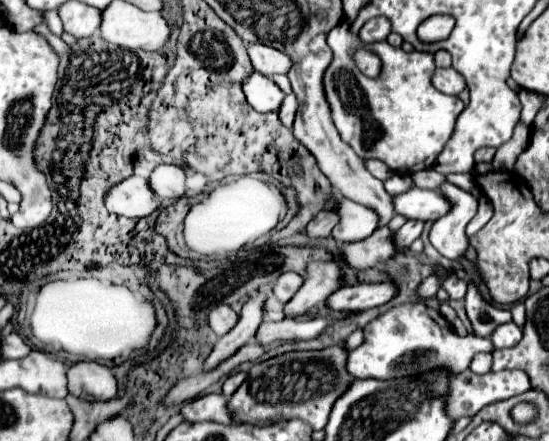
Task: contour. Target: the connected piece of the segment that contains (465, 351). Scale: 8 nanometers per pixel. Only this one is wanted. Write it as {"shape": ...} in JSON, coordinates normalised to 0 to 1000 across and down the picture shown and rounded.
{"shape":[[[767,685],[709,698],[661,744],[661,762],[661,780],[636,798],[632,839],[643,857],[716,862],[770,848],[789,834],[814,839],[829,853],[854,834],[854,821],[869,798],[898,798],[891,766],[872,766],[865,757],[829,757],[800,703],[778,698]]]}

